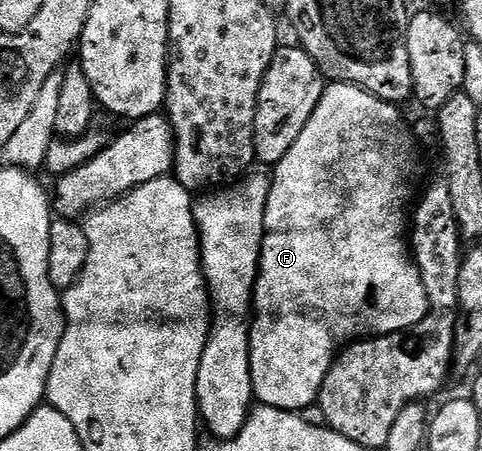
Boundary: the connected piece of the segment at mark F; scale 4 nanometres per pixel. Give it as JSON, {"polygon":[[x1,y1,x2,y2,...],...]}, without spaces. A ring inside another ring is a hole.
{"polygon":[[327,83,312,118,308,118,308,126,300,130,300,138,296,138,292,150,288,150,288,154,284,154,284,158,273,169,266,203,266,233,262,239,262,257,258,263,258,283,254,286,250,326,250,373,258,404,283,408,285,412,301,413,302,409,311,407,317,401,320,386,324,386,324,378,343,346,363,338,405,332,419,324,430,309,422,275,408,243,408,213,419,191,418,175,422,172,422,156,418,153,418,144,414,141,405,118,398,112,401,112,399,105,390,104,371,92,357,88,355,84]]}

